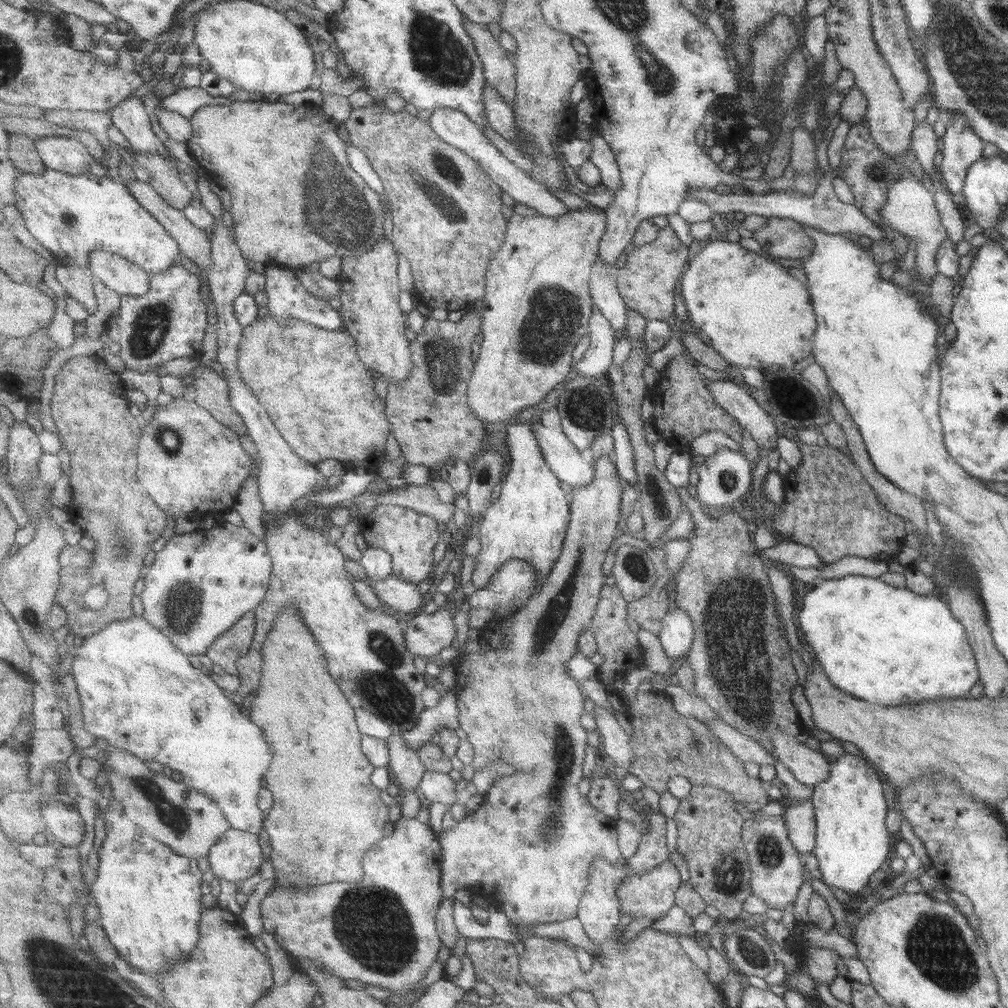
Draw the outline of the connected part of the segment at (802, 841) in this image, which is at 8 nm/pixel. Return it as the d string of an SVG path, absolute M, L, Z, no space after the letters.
M785 794L782 801L786 807L786 814L782 815L782 819L786 823L787 834L794 849L803 856L813 852L816 847L816 820L811 799L796 802Z

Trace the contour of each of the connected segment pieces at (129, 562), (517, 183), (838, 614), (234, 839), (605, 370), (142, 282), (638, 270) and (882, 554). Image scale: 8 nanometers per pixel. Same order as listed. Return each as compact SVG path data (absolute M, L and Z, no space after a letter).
M99 355L94 356L83 356L83 357L74 357L71 358L65 365L62 370L57 375L57 385L55 386L55 395L53 396L53 402L51 404L51 410L55 424L57 428L60 428L64 440L66 440L66 446L70 448L72 452L72 486L74 486L74 496L72 502L72 510L68 510L70 514L70 520L80 526L84 526L84 530L88 532L88 536L96 538L98 540L98 550L96 550L96 566L88 572L86 578L62 578L62 588L60 588L60 594L58 594L57 605L60 607L66 608L68 612L68 626L72 628L72 634L80 636L80 638L86 638L86 636L96 635L98 632L105 631L106 628L109 628L109 625L112 623L120 623L122 621L130 620L136 617L136 612L134 612L134 588L138 586L138 579L145 576L147 569L145 568L144 562L148 558L148 554L154 550L154 544L162 538L162 534L168 530L168 520L166 517L168 514L164 512L162 506L156 504L156 500L152 500L150 492L146 488L142 488L142 484L138 482L138 450L140 450L140 442L142 440L142 428L140 424L143 424L143 421L138 419L134 412L132 412L132 406L130 403L134 403L134 400L131 400L131 390L126 388L126 380L122 379L122 376L118 372L114 372L114 368L110 368L110 364L106 364L106 360L102 359Z
M438 108L433 112L430 122L441 138L460 148L463 152L472 156L478 163L482 164L489 172L489 175L507 192L516 202L527 204L534 208L539 214L551 218L558 218L571 214L571 210L566 202L562 202L556 194L552 194L548 187L539 180L536 182L532 176L528 175L516 162L512 162L510 158L506 158L492 142L490 138L482 132L482 128L462 110L454 108Z
M851 575L842 579L824 580L822 584L808 592L800 604L802 604L802 608L800 608L800 614L798 614L798 622L800 622L802 631L804 631L805 640L813 648L815 658L820 661L826 676L832 684L838 684L836 687L839 690L850 692L852 696L858 696L860 700L884 704L885 706L900 706L900 704L910 704L910 702L922 702L922 698L928 698L932 701L944 698L969 698L968 692L974 688L974 684L979 680L978 670L976 670L977 662L975 656L972 656L973 650L968 643L963 625L952 615L948 604L937 596L922 596L912 593L907 588L895 588L890 584L885 584L879 578Z
M230 829L211 849L210 865L215 876L240 883L260 872L264 852L258 834Z
M594 304L594 316L590 326L590 348L583 361L575 361L573 367L577 369L579 376L593 379L609 377L615 364L615 348L618 338L612 323L596 304Z
M108 250L92 252L90 266L94 275L123 295L144 295L152 286L152 274L139 264Z
M670 226L663 228L654 242L637 247L623 260L618 278L620 292L628 306L638 310L650 321L654 319L668 321L675 316L676 292L680 292L678 282L686 274L688 258L690 258L690 248L678 238Z
M797 441L797 445L800 457L795 464L796 470L784 479L786 512L782 512L782 528L780 522L770 517L765 521L781 534L779 540L810 546L824 564L852 556L856 544L860 546L856 554L869 560L888 562L896 559L905 544L904 519L884 508L856 462L846 451L828 444L818 446Z

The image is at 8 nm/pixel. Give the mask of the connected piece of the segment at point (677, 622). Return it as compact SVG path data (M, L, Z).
M671 608L663 621L661 643L674 661L679 657L690 658L696 637L695 625L684 608Z

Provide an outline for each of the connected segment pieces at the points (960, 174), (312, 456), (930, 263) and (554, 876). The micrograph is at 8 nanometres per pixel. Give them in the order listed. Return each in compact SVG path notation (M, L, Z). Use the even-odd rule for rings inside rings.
M959 112L947 114L950 121L946 126L942 155L944 159L939 166L941 181L952 194L962 193L966 169L983 157L985 142L976 135L967 119Z
M269 312L245 328L239 352L240 373L304 460L316 465L335 458L342 463L354 464L362 471L376 472L388 459L392 422L386 414L387 403L376 390L374 371L361 360L360 352L356 337L348 330L326 330L294 317L290 321L280 321Z
M908 172L902 174L894 184L890 184L886 192L886 204L882 206L881 216L893 229L902 233L908 240L916 242L915 269L928 284L932 284L934 275L938 273L936 268L936 253L944 239L948 239L946 230L940 223L940 216L934 204L934 194L928 190L918 178L910 176Z
M604 455L600 459L592 459L594 468L596 468L596 477L594 481L588 485L578 486L571 495L572 500L572 521L570 521L570 530L566 537L565 547L561 555L561 559L557 562L552 575L546 580L539 594L529 601L529 604L512 614L510 619L504 621L496 616L493 622L490 622L484 630L480 630L480 643L483 645L483 655L469 656L461 654L457 663L459 670L458 679L458 704L460 704L460 728L467 733L467 739L474 748L473 769L476 772L484 767L488 767L492 761L504 759L508 763L514 765L516 774L510 776L500 776L494 784L494 788L485 797L484 803L477 811L470 812L465 820L460 821L448 831L440 834L440 840L445 855L443 860L443 891L444 898L453 898L454 891L466 888L484 888L486 894L494 892L497 905L504 908L504 912L510 917L510 920L516 925L528 925L533 927L538 924L548 922L558 922L570 920L579 916L579 910L582 899L586 895L586 889L590 884L590 867L594 863L594 859L598 857L606 857L610 859L614 865L622 867L628 864L628 859L624 856L622 848L619 844L618 819L610 818L606 813L598 810L589 799L589 795L580 792L580 782L584 778L584 766L586 766L586 750L588 750L589 732L582 726L582 716L586 713L584 706L588 699L584 692L583 686L568 674L568 661L574 658L574 655L581 650L579 647L580 636L593 627L594 618L596 617L597 607L601 600L602 590L606 586L606 576L604 576L604 561L608 558L610 548L614 546L614 534L618 530L620 524L620 516L623 514L623 496L625 494L623 478L620 477L618 465L614 462L612 456Z

